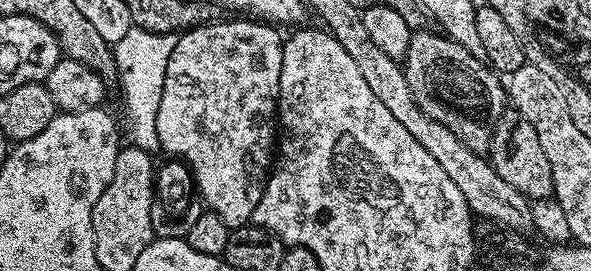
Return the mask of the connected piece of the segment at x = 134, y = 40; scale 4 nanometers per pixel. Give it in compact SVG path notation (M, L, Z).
M132 26L118 43L112 44L113 60L117 66L116 82L121 82L121 103L125 106L125 119L133 128L128 142L150 153L161 151L157 114L159 101L163 101L163 81L167 77L167 61L177 44L174 33L151 33L142 27Z

